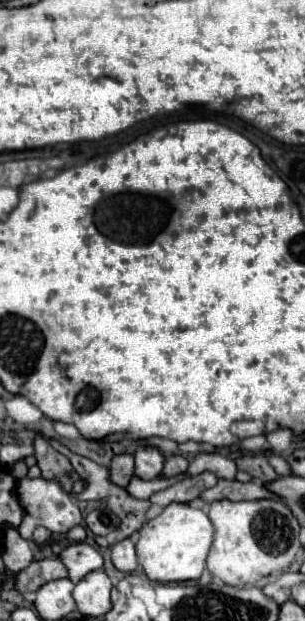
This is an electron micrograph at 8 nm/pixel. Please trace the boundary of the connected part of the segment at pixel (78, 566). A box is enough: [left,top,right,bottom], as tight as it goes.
[59,543,103,583]

